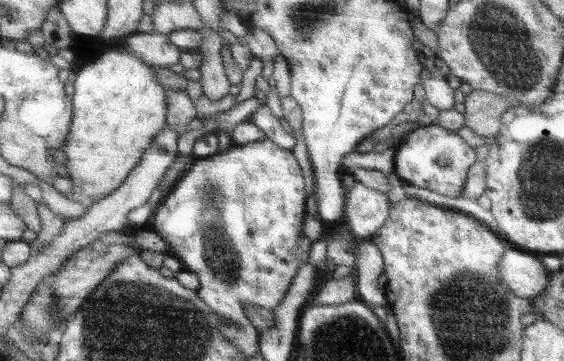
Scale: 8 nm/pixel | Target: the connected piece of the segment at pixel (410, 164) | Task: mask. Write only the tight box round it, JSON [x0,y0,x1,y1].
[394,123,476,197]

